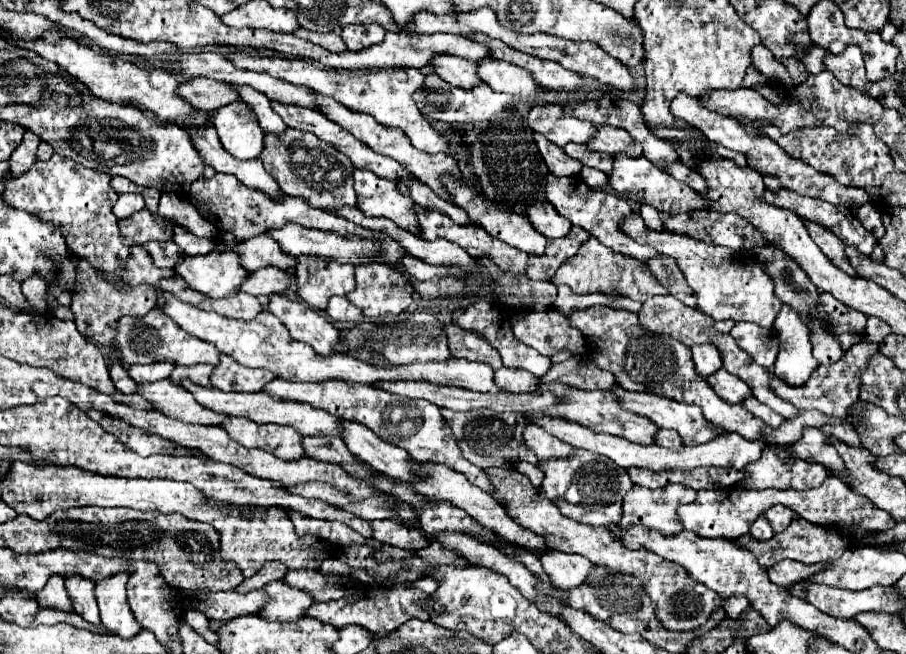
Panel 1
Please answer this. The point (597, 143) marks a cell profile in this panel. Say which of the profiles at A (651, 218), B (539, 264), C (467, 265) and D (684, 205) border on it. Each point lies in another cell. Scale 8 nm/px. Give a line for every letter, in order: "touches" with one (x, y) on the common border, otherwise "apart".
A: apart
B: apart
C: apart
D: touches (628, 155)

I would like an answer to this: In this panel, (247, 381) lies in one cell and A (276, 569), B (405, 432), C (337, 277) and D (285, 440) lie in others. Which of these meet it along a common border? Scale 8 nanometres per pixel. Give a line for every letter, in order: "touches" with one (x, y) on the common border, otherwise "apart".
A: apart
B: touches (268, 382)
C: apart
D: apart

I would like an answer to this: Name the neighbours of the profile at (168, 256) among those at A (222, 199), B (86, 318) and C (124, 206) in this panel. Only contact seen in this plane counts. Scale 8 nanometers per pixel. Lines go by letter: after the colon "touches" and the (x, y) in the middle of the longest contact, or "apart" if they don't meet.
A: apart
B: apart
C: apart

